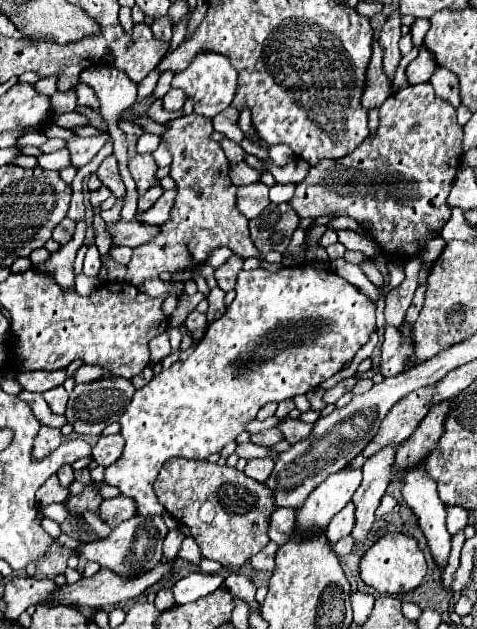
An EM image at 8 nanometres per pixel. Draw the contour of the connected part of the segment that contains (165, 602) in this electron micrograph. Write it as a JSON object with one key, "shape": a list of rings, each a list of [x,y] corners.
{"shape":[[[161,589],[161,591],[157,593],[155,607],[157,607],[159,611],[167,611],[169,607],[175,607],[175,605],[177,605],[177,603],[175,603],[175,597],[173,597],[171,589]]]}

